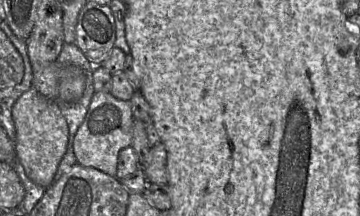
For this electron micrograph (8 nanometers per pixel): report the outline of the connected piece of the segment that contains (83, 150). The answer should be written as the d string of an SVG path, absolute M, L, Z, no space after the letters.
M95 91L86 116L74 137L73 147L77 163L116 177L119 153L132 143L133 120L130 101L119 100L110 92Z

